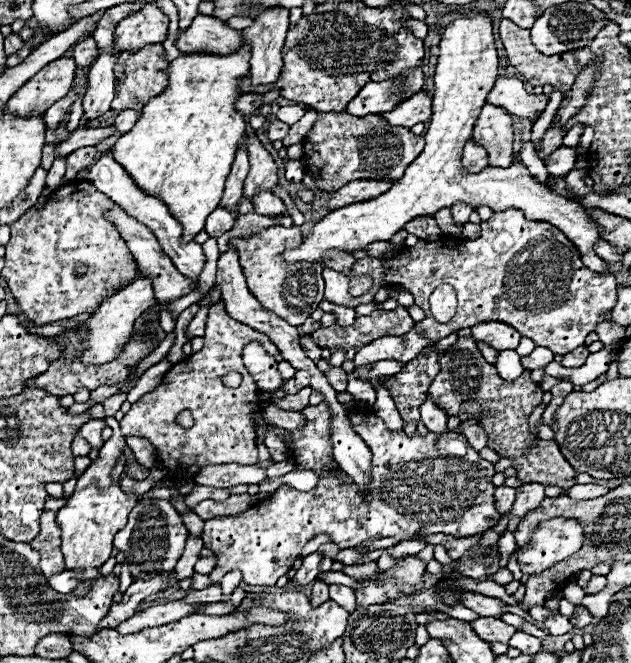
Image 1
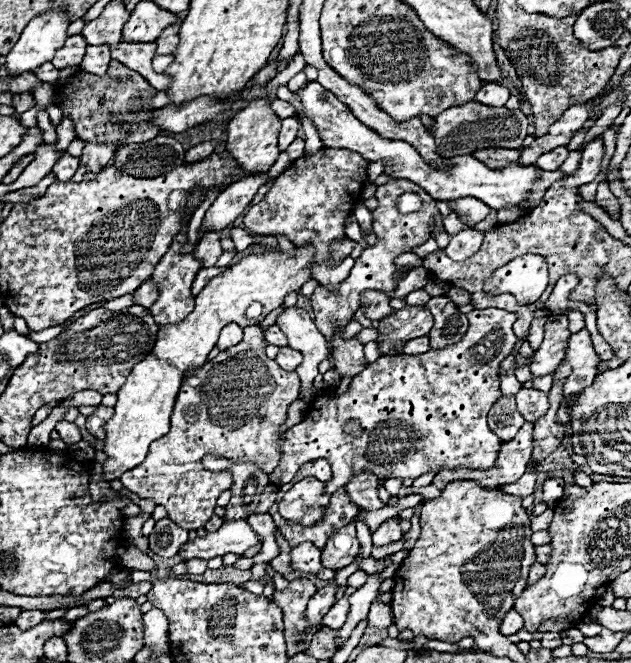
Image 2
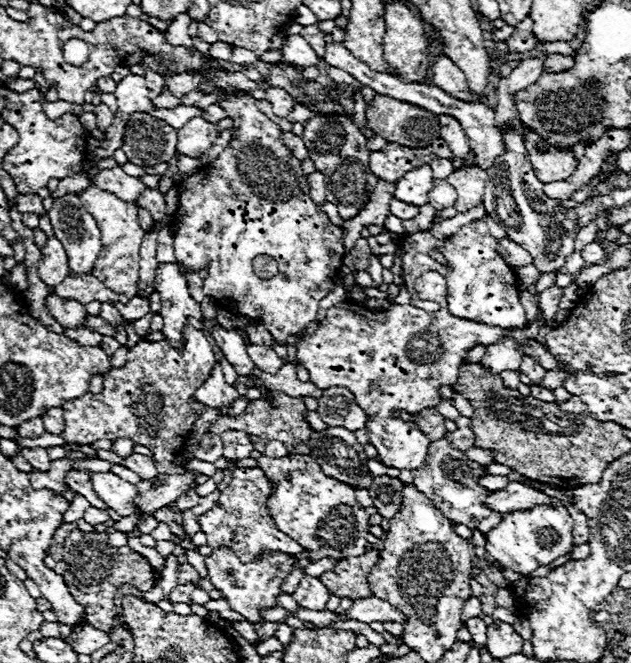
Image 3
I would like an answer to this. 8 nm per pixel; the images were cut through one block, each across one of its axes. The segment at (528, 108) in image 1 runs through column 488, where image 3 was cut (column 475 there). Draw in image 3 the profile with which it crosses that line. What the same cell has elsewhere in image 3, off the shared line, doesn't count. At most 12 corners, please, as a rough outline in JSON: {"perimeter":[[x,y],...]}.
{"perimeter":[[440,56],[432,68],[434,84],[464,102],[478,102],[464,72]]}

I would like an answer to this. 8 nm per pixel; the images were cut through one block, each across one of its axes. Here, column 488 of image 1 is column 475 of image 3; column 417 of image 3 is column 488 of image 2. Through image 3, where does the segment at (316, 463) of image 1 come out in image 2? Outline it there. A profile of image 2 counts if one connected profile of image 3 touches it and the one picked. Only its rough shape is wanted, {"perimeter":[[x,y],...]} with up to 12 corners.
{"perimeter":[[532,422],[504,442],[488,474],[458,468],[442,470],[432,484],[474,480],[500,488],[518,480],[532,458]]}

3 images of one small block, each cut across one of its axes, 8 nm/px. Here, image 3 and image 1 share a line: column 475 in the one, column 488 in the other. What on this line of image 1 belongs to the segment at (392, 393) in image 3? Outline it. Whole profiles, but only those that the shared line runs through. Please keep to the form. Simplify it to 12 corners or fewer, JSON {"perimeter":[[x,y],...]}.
{"perimeter":[[480,322],[472,336],[498,352],[516,348],[520,334],[500,322]]}

